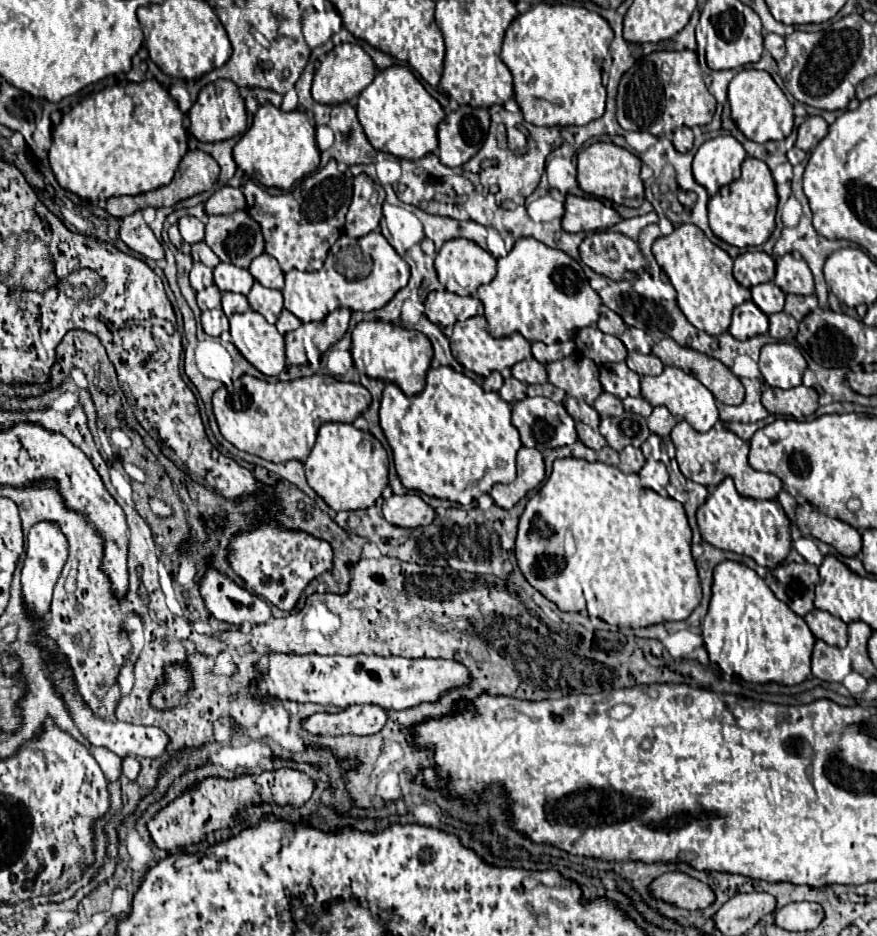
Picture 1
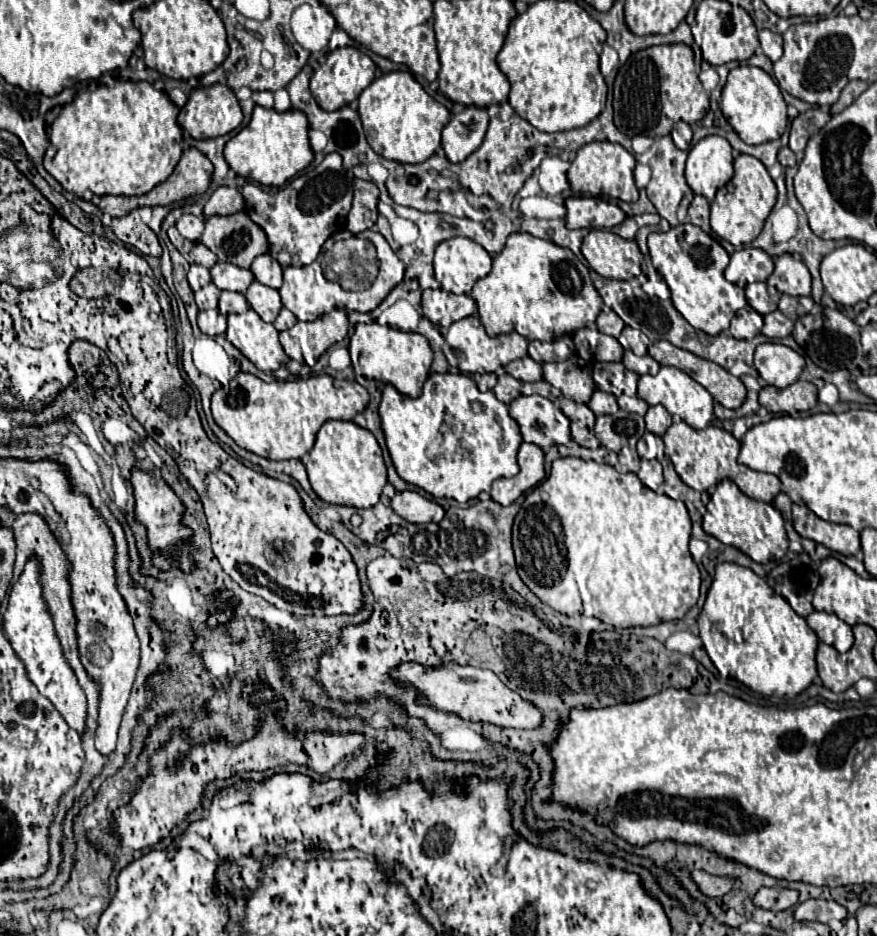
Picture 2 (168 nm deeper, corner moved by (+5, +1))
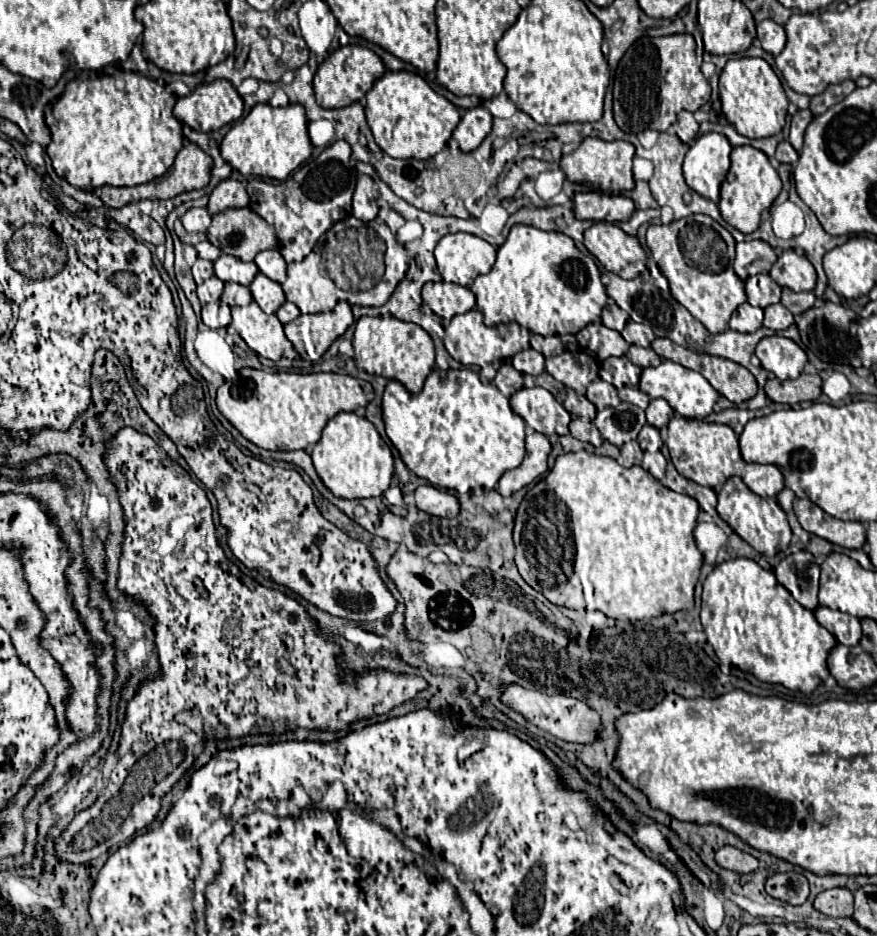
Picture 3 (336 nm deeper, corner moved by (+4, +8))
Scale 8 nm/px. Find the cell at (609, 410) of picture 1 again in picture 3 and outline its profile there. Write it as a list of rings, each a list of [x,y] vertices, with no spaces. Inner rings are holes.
[[[595,379],[595,381],[587,387],[587,399],[589,399],[597,409],[619,405],[617,389],[615,389],[611,383],[603,381],[603,379]]]

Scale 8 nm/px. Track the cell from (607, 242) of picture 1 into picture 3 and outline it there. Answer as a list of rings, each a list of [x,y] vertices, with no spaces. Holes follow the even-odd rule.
[[[603,221],[593,223],[585,231],[583,243],[607,271],[623,279],[635,279],[641,275],[643,247],[637,237],[627,235],[619,225]]]

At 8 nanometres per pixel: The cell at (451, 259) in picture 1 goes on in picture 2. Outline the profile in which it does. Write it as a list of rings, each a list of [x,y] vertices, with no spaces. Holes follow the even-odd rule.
[[[450,238],[438,244],[434,256],[436,280],[446,292],[470,294],[476,280],[490,272],[490,254],[470,238]]]

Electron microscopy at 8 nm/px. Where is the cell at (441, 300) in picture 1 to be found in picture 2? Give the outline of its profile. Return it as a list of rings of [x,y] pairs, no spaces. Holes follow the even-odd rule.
[[[424,290],[421,306],[424,316],[442,328],[476,312],[476,302],[470,296],[456,296],[444,290]]]

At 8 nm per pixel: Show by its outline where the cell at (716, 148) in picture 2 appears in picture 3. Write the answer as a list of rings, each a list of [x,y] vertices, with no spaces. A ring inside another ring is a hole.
[[[705,133],[689,147],[683,163],[687,185],[699,195],[719,201],[719,187],[729,171],[731,143],[721,133]]]

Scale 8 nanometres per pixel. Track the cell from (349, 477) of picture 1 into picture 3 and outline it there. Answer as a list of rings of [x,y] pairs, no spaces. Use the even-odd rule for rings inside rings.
[[[337,413],[323,429],[321,439],[313,447],[313,465],[323,485],[343,499],[379,497],[393,477],[393,455],[371,421],[355,413]]]

